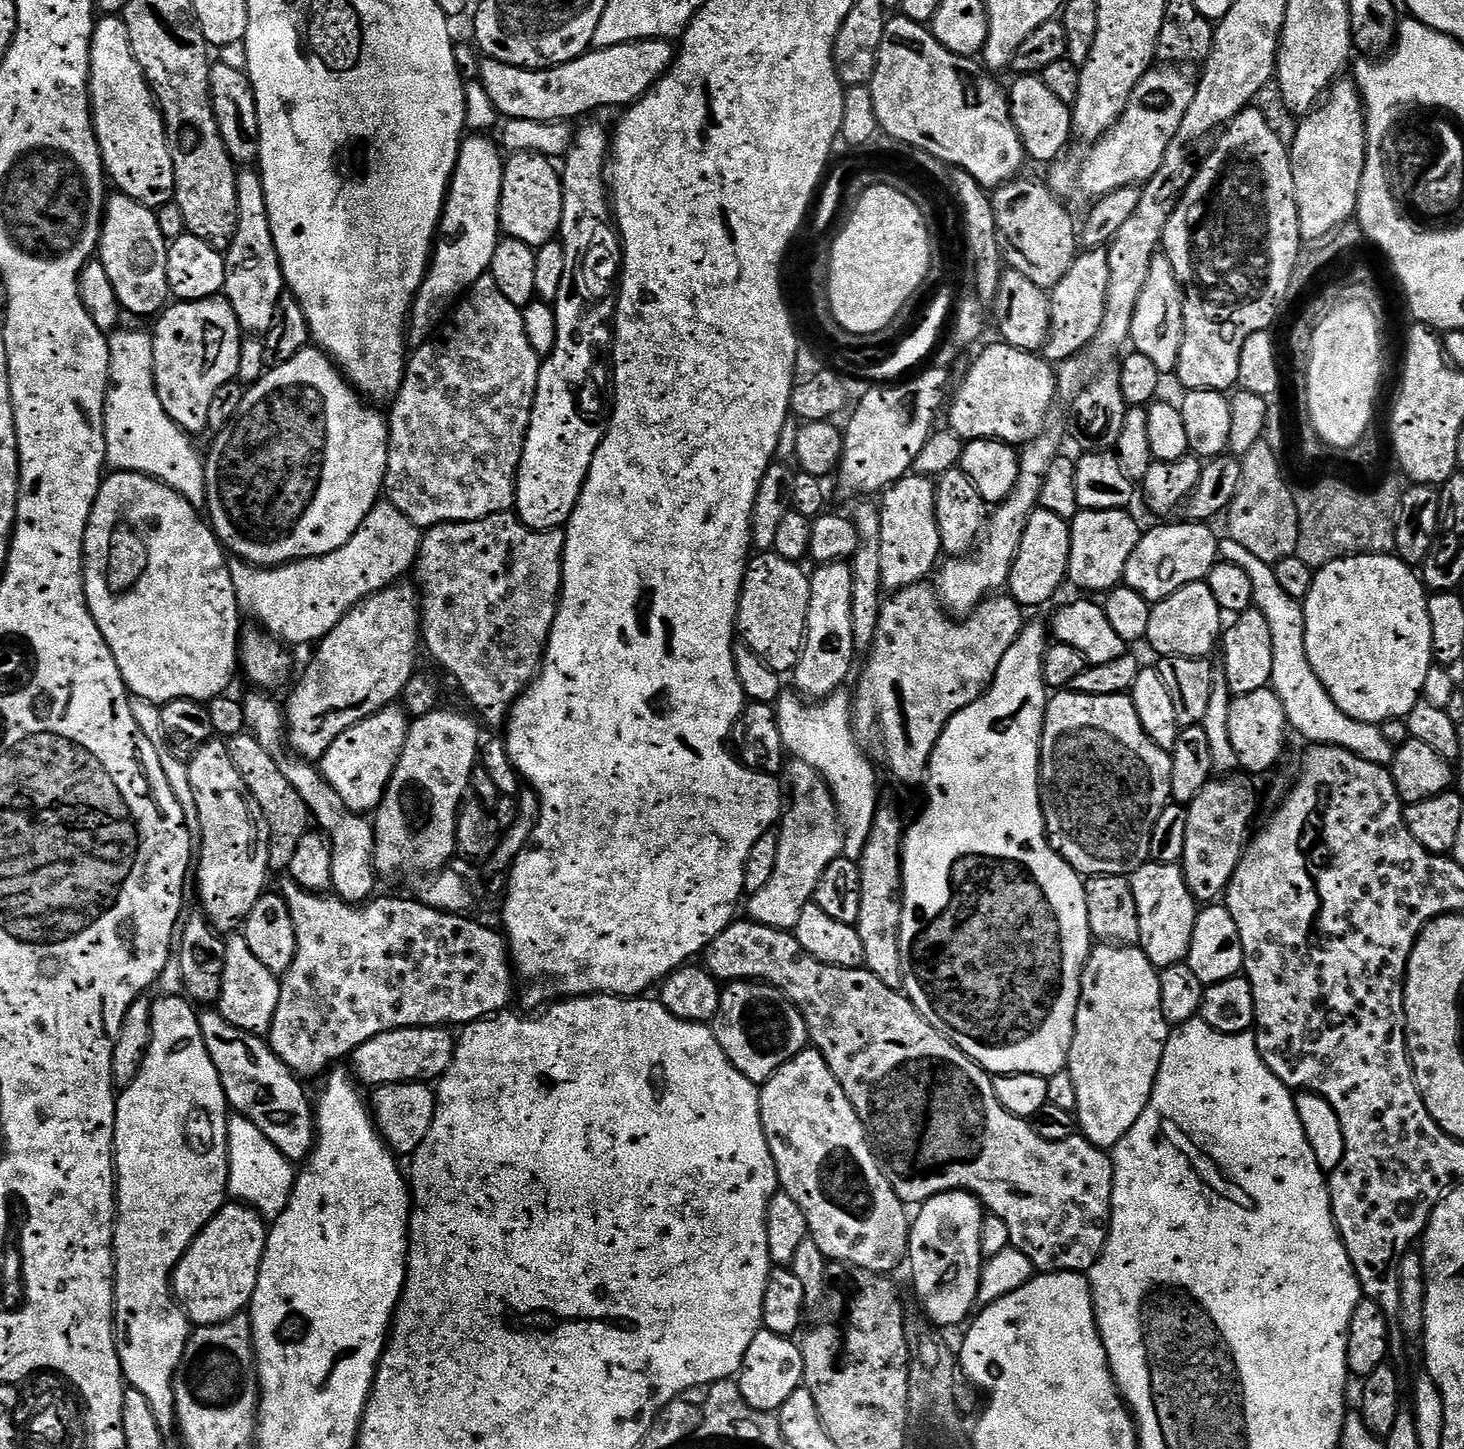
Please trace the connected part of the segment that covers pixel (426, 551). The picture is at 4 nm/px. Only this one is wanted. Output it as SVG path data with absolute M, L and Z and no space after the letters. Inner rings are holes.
M511 511L496 512L481 520L467 520L457 524L436 524L423 533L420 541L420 552L416 555L414 573L420 579L418 583L418 607L420 609L420 631L422 644L428 652L456 679L458 687L464 691L464 696L480 711L479 719L492 728L503 729L506 717L517 696L528 689L528 685L536 679L544 658L544 650L548 647L548 635L552 629L552 620L556 617L557 600L560 594L560 571L564 565L564 532L549 530L537 532L528 528Z

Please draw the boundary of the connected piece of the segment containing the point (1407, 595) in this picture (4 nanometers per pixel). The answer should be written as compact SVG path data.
M1357 554L1341 556L1327 561L1324 569L1317 571L1312 577L1310 594L1303 600L1304 625L1306 626L1306 658L1310 658L1310 666L1314 674L1322 682L1322 686L1330 694L1330 698L1350 718L1361 720L1367 724L1381 725L1384 720L1399 720L1407 718L1410 710L1422 698L1426 674L1434 667L1432 658L1432 635L1430 634L1430 614L1428 613L1429 593L1424 587L1424 581L1414 573L1413 565L1405 564L1395 554Z

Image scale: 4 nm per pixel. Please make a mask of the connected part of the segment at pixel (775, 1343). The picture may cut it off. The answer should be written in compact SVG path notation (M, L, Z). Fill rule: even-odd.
M761 1330L754 1342L750 1342L750 1350L746 1350L746 1358L738 1373L742 1398L754 1410L776 1414L782 1402L786 1402L794 1390L801 1388L803 1382L804 1359L800 1344L795 1339Z

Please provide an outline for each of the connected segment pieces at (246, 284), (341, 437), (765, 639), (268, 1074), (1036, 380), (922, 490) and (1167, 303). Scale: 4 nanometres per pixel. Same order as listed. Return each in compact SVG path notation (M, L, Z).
M244 166L237 171L236 193L238 194L238 226L234 230L234 238L228 243L227 249L223 253L223 295L230 302L241 329L245 333L263 334L270 330L270 322L274 322L274 310L278 306L278 298L286 290L286 285L278 258L278 250L274 246L274 234L270 234L270 218L266 214L266 194L262 186L262 178L255 167Z
M315 346L304 348L288 362L282 362L282 366L269 368L263 374L265 376L253 388L249 387L245 391L242 406L238 406L238 414L234 414L231 422L211 437L213 440L208 448L208 456L206 452L203 457L204 503L207 523L235 559L255 564L258 568L274 568L281 564L291 564L293 560L325 556L350 542L358 526L362 526L366 514L370 514L382 496L388 465L388 422L385 413L375 412L372 409L375 407L366 402L365 397L344 379L339 367Z
M777 552L753 555L744 572L744 585L740 591L740 605L736 615L739 639L762 662L781 674L791 673L804 650L804 631L808 628L810 606L810 576L794 560L782 558Z
M219 1010L201 1011L199 1018L202 1042L206 1042L206 1050L214 1062L214 1070L218 1070L218 1078L222 1082L222 1090L228 1099L229 1109L235 1115L244 1116L250 1122L254 1122L254 1126L258 1126L258 1130L262 1130L262 1134L266 1134L266 1138L270 1138L270 1142L274 1142L274 1146L287 1160L307 1161L314 1147L314 1112L310 1107L310 1100L308 1104L308 1096L304 1093L303 1086L300 1085L303 1084L301 1077L291 1072L274 1055L263 1035L247 1032L226 1022L226 1018Z
M995 342L976 356L947 409L951 431L961 440L1000 440L1023 446L1045 431L1052 403L1058 400L1058 376L1043 355Z
M909 474L902 477L897 484L885 488L882 499L884 501L879 501L878 504L882 526L882 582L889 593L894 593L901 588L927 581L927 576L933 575L941 559L942 549L936 517L936 485L927 476Z
M1158 254L1150 262L1150 274L1146 278L1146 286L1134 310L1130 344L1135 351L1146 354L1146 358L1150 358L1150 362L1154 362L1154 366L1158 366L1162 374L1172 374L1175 373L1176 363L1180 361L1183 341L1184 293L1180 291L1180 284L1176 281L1168 257Z

